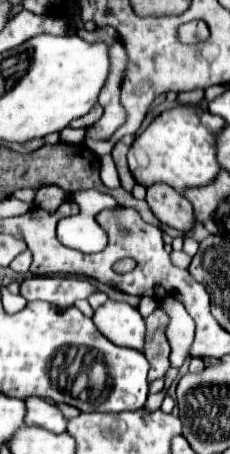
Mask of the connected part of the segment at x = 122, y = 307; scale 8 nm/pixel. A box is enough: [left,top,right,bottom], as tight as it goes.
[93,300,147,350]

